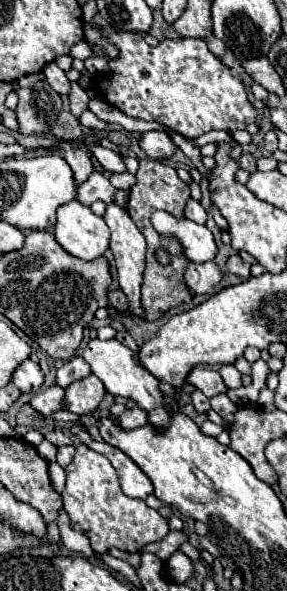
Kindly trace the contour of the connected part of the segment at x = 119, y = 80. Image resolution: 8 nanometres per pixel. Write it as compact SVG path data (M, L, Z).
M94 25L112 45L118 47L118 57L106 57L104 49L100 45L90 45L92 55L94 57L102 57L110 71L104 75L96 77L96 87L94 91L112 107L116 107L118 111L122 111L124 115L132 117L132 119L142 119L142 121L158 121L166 127L170 127L172 131L188 137L188 139L196 139L202 133L208 133L212 129L242 129L248 133L256 133L258 125L256 125L256 111L248 101L244 83L234 77L230 73L230 69L218 59L214 57L204 39L164 39L158 43L158 47L150 47L144 37L140 33L124 33L124 31L114 31L114 29L106 29L100 25Z

